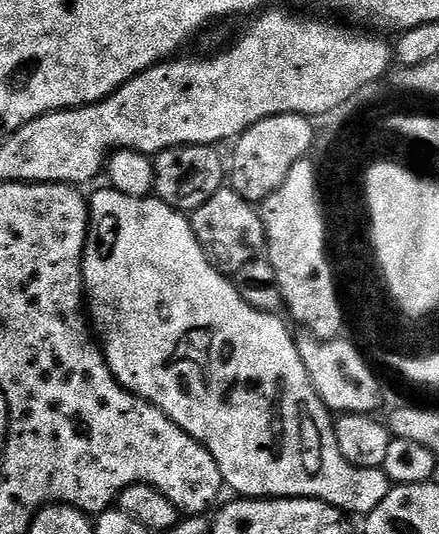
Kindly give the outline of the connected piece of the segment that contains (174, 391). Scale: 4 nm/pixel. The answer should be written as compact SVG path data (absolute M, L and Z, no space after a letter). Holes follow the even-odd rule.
M105 187L106 189L98 189L94 194L89 194L88 204L90 206L90 232L86 234L86 250L83 253L82 257L82 283L84 286L84 301L88 306L88 317L92 322L93 332L96 334L97 340L100 342L102 347L102 353L106 356L106 362L108 363L108 367L112 371L112 375L116 380L123 385L129 393L135 393L136 396L142 397L148 403L152 403L156 406L160 411L164 411L166 415L174 423L181 427L185 433L192 435L197 441L202 442L203 445L206 446L207 451L210 452L212 457L216 459L216 463L220 467L220 471L222 472L223 482L227 486L230 485L235 489L235 494L241 495L246 499L273 499L276 497L311 497L312 499L316 499L317 501L323 501L324 503L328 503L336 507L337 509L342 510L343 514L351 515L350 513L359 513L359 515L365 515L371 513L372 511L376 511L376 507L380 507L380 503L384 503L384 499L389 495L390 490L392 488L392 482L390 481L388 475L384 470L380 469L361 469L360 467L356 467L352 463L348 463L348 459L344 459L344 455L340 451L340 447L338 446L338 431L336 428L335 418L332 416L329 409L326 408L324 402L320 399L320 395L315 393L314 391L314 383L311 378L310 372L306 370L306 362L304 360L303 350L300 348L300 345L297 345L294 342L294 337L290 334L290 329L285 325L284 322L279 318L279 314L275 313L265 313L264 311L260 311L256 307L252 307L249 303L246 302L246 298L244 296L243 290L241 288L237 289L236 286L233 285L231 278L227 276L227 274L223 273L221 269L218 268L217 265L214 264L213 261L210 260L210 256L207 255L205 247L202 246L201 242L198 241L198 236L194 233L194 227L191 221L191 218L187 216L185 212L181 209L174 209L164 200L159 199L157 196L151 195L148 197L129 197L128 195L124 195L120 192L119 189L113 187ZM285 397L290 397L290 402L285 405L282 400Z

